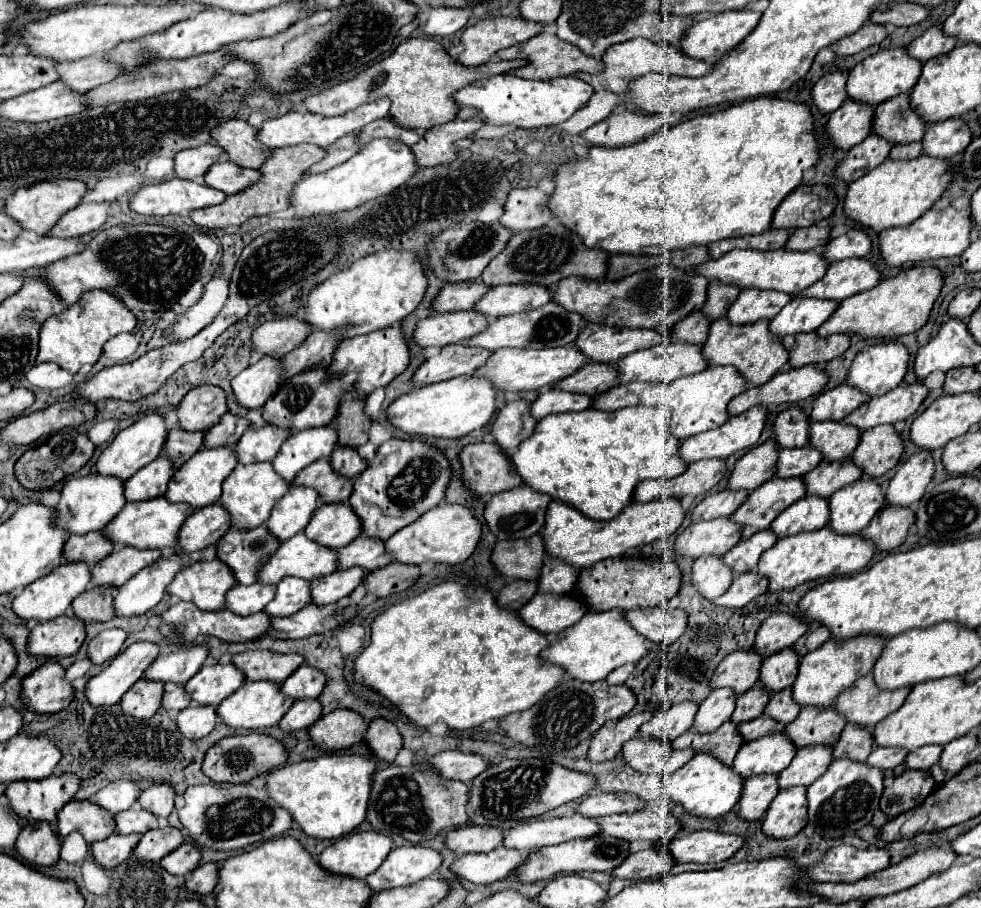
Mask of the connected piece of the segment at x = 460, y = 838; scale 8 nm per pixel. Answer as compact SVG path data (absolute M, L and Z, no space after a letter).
M464 826L448 832L446 846L456 854L490 852L504 840L504 830L494 826Z

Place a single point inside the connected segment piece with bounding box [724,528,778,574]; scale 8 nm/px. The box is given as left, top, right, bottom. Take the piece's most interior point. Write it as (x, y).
(744, 557)

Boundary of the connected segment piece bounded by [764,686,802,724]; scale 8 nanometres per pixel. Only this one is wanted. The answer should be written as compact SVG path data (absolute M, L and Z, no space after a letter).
M788 686L788 688L776 692L770 698L764 714L770 716L770 718L774 718L774 720L778 720L778 722L782 722L782 724L790 724L790 722L796 720L796 716L800 714L800 710L802 710L802 706L798 706L794 702L794 698L792 698L792 686Z

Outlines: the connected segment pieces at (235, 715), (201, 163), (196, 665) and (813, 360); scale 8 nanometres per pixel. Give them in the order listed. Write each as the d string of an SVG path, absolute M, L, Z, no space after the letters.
M260 680L260 682L244 682L232 696L228 696L220 706L218 706L218 716L222 718L224 724L232 728L244 728L244 730L264 730L280 722L280 718L286 714L286 710L292 706L294 700L288 696L282 696L282 686L276 682Z
M202 144L198 148L182 150L174 158L176 162L174 176L182 180L200 180L206 174L206 170L222 158L224 158L222 148L214 144Z
M194 644L170 654L162 654L150 664L144 676L148 680L186 684L202 668L204 660L208 658L208 650L210 648L206 644Z
M802 332L782 338L784 346L790 352L790 366L800 368L808 364L826 364L832 358L838 358L850 348L852 334L832 334L820 338L818 332Z

